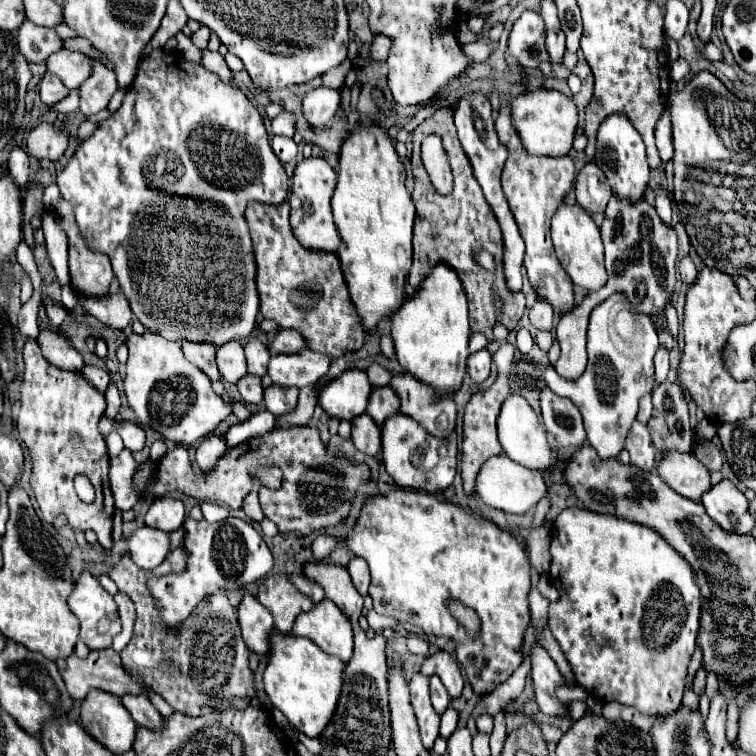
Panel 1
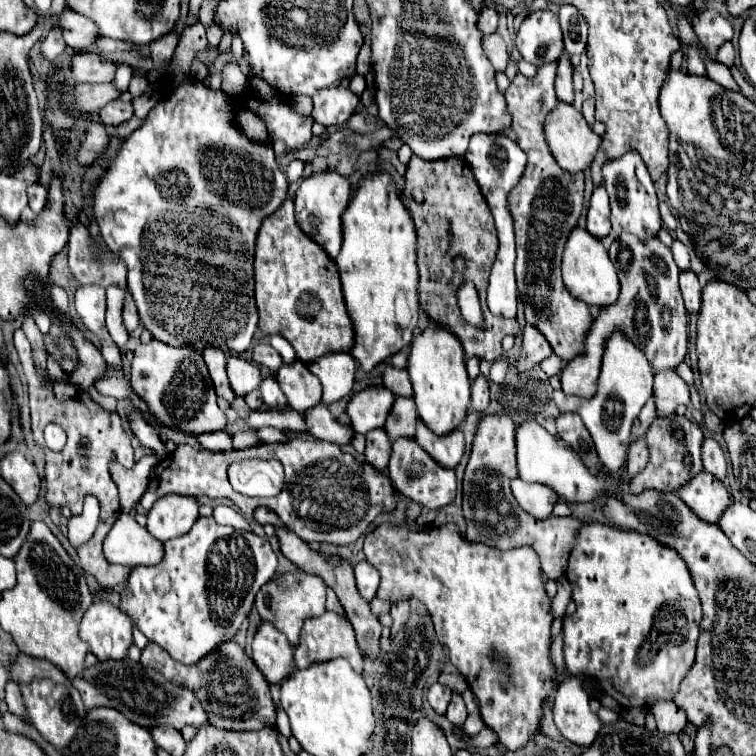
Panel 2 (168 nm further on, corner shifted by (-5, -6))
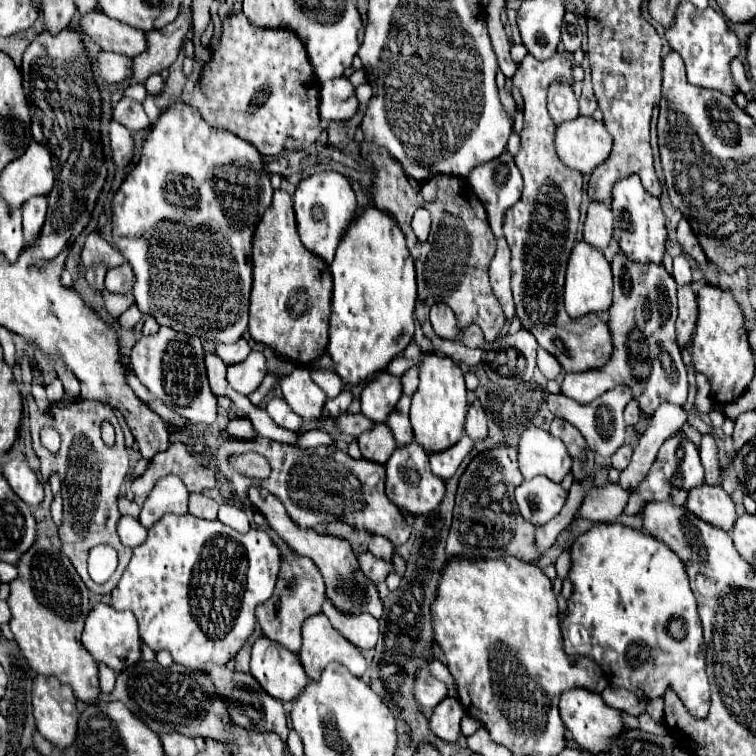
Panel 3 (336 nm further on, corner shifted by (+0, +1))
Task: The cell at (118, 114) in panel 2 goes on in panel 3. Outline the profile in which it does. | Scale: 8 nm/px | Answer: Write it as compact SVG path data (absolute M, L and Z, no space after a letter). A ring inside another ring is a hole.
M121 98L113 106L113 120L121 122L129 130L141 130L151 124L149 116L143 110L143 104L137 100L131 100L131 98Z

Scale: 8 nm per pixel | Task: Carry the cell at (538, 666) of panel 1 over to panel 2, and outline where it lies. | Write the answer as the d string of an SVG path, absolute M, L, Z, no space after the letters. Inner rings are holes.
M566 677L554 693L554 721L562 735L582 747L590 747L602 727L598 713L590 709L590 695L578 677Z

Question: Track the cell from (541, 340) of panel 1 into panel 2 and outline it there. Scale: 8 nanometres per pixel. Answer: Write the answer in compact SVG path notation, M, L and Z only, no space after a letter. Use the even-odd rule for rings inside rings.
M550 355L548 359L544 359L544 361L540 363L540 367L542 367L542 371L544 371L548 377L552 377L552 375L558 375L558 373L562 371L562 361L560 361L556 355Z

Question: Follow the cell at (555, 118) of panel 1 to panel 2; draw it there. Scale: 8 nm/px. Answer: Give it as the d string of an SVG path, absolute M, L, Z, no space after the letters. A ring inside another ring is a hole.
M558 103L556 109L548 115L544 131L546 131L546 141L550 145L550 151L552 151L554 159L568 173L586 171L592 165L592 161L596 157L596 151L598 151L598 147L602 143L602 137L592 131L592 127L586 123L586 119L582 117L582 113L574 105Z

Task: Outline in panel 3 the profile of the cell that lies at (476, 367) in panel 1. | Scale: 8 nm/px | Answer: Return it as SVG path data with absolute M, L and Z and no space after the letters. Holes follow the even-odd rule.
M475 398L475 402L467 410L465 432L469 434L469 438L473 442L477 442L477 440L481 440L481 438L487 436L487 418L485 418L485 410L483 410L479 398Z

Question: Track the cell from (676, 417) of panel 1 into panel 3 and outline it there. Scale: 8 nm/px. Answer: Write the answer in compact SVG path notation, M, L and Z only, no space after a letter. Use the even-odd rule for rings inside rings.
M677 432L663 442L647 478L629 494L625 514L639 514L643 504L651 500L671 500L675 504L685 504L687 490L699 484L703 484L703 466L699 458L699 448L689 438L685 438L683 432Z

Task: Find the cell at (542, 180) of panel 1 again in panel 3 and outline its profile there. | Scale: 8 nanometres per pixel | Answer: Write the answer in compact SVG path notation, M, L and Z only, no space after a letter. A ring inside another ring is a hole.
M527 54L523 62L517 64L513 84L523 96L525 118L521 148L515 156L515 162L523 174L525 186L521 200L503 216L503 232L513 252L511 288L517 318L521 320L523 328L537 338L539 346L553 354L567 372L583 372L587 368L599 368L609 360L611 336L607 324L601 322L597 314L585 314L585 318L573 320L563 306L563 280L567 260L575 244L583 176L567 168L555 152L555 124L551 122L547 110L547 88L555 78L573 82L571 66L573 62L563 54L555 54L543 62Z

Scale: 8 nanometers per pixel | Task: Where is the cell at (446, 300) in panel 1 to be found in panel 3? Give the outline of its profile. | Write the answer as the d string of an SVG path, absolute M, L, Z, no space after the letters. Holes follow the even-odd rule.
M423 352L417 370L419 388L411 396L411 426L415 432L415 440L431 454L435 450L445 450L447 446L453 446L463 436L467 414L467 388L461 368L449 356Z

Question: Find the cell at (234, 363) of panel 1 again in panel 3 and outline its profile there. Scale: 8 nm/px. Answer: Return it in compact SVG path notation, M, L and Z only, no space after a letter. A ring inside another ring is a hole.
M251 352L247 360L227 366L227 382L241 394L251 394L265 376L265 358L261 352Z

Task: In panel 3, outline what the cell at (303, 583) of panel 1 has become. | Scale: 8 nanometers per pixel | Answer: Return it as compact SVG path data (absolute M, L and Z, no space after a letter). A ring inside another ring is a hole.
M329 598L323 602L321 612L357 648L369 650L369 648L373 648L377 644L379 622L371 614L343 614L343 612L335 610L335 606L331 606Z

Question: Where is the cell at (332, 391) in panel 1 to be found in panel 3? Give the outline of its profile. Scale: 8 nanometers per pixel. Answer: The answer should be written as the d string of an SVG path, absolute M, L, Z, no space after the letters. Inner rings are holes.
M381 372L377 378L369 380L361 392L361 414L371 418L371 422L385 422L387 414L395 408L401 398L401 382L397 376Z

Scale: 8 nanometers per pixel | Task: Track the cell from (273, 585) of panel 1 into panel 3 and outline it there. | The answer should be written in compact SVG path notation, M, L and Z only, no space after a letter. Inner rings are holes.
M287 554L281 558L281 570L277 576L273 596L257 606L257 622L263 628L263 634L291 652L299 652L301 648L301 624L307 616L321 612L321 604L325 600L325 582L319 574L319 568L305 556Z

